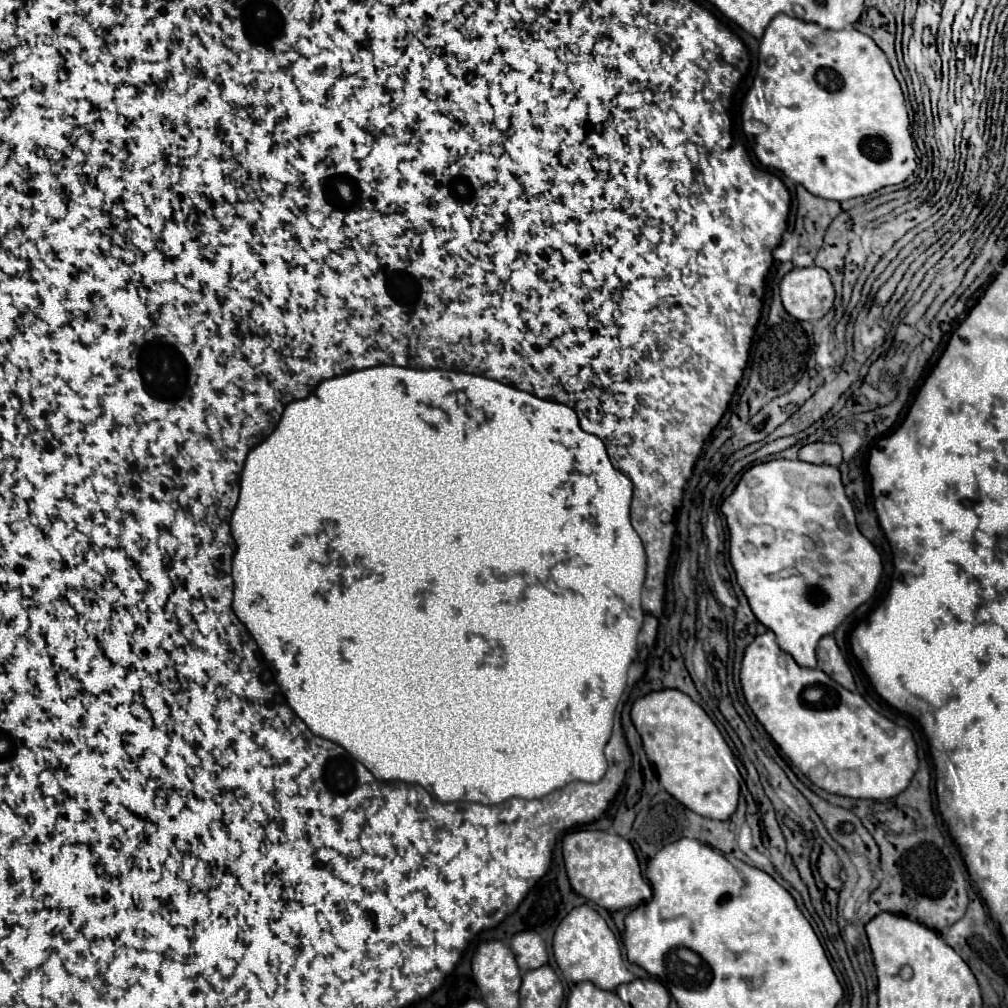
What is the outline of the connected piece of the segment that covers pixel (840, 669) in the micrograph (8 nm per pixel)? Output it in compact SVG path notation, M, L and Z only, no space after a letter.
M825 635L819 645L817 645L817 659L819 659L819 669L829 673L839 685L843 685L849 691L855 691L855 681L853 675L833 639L833 635Z

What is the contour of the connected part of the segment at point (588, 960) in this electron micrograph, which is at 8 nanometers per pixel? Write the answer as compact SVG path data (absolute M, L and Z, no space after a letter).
M589 905L575 907L563 917L553 935L553 953L565 979L575 983L591 981L599 989L615 991L621 983L629 983L635 979L633 973L623 963L621 949L613 931L605 923L605 919Z

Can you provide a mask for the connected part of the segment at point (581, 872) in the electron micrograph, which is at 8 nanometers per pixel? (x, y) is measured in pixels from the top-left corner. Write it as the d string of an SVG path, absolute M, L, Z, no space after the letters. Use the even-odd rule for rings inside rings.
M581 829L563 837L563 859L575 893L595 901L607 911L637 907L651 899L651 885L643 881L637 855L627 839L617 833Z

